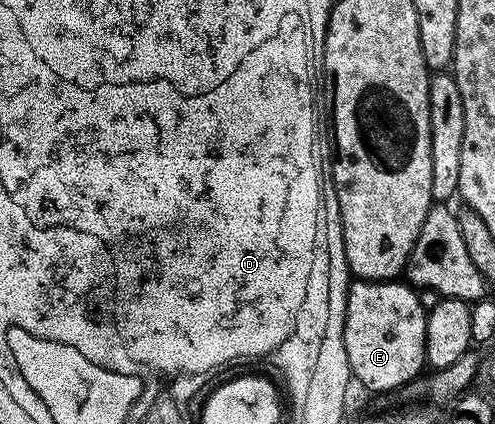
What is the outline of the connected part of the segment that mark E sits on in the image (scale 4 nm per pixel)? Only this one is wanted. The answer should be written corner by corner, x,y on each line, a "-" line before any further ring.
353,281
348,287
348,303
344,313
344,343
346,360
352,369
352,377
368,390
399,391
407,382
421,377
425,369
424,345
426,344
426,309
419,303
418,293
407,281
390,282

